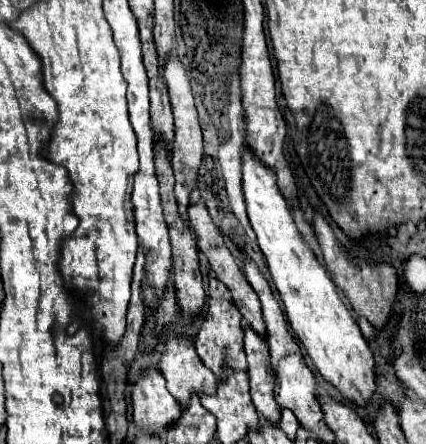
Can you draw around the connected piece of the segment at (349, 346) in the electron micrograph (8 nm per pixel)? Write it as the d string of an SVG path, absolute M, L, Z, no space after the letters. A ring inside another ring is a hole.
M243 144L243 196L251 228L257 236L261 252L265 254L273 284L285 304L285 314L293 332L307 348L307 354L317 370L335 388L339 388L345 398L361 406L367 404L377 388L371 348L363 338L351 310L347 310L339 298L337 286L327 268L317 260L297 230L291 208L277 186L275 170L263 164L247 144Z

